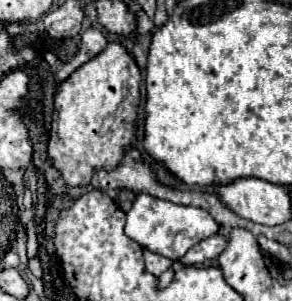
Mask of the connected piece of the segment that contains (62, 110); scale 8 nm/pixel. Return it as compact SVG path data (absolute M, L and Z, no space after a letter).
M117 42L79 66L57 86L54 95L47 156L67 186L87 186L97 170L113 170L121 164L127 148L137 142L135 124L141 102L141 74L131 54Z

